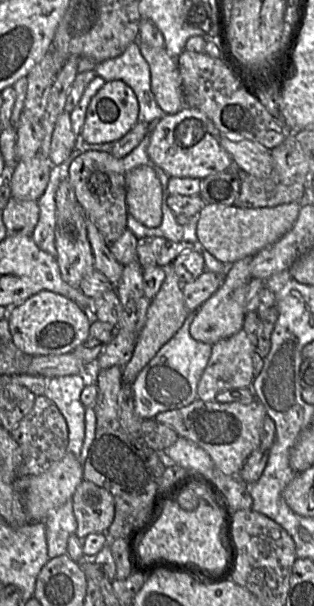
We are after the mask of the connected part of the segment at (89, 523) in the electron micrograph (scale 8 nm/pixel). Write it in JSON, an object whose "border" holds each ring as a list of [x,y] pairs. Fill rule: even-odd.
{"border":[[[83,480],[72,498],[77,521],[75,535],[84,539],[92,533],[106,533],[115,514],[114,499],[106,489]]]}

